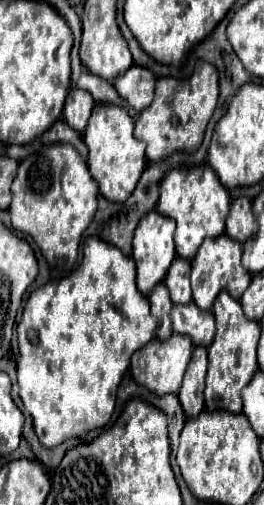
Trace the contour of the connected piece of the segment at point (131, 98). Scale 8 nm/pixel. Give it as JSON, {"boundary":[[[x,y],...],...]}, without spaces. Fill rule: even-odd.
{"boundary":[[[132,65],[126,73],[116,77],[114,87],[120,97],[128,101],[128,105],[132,105],[136,111],[142,111],[154,101],[154,83],[156,75],[150,69]]]}

